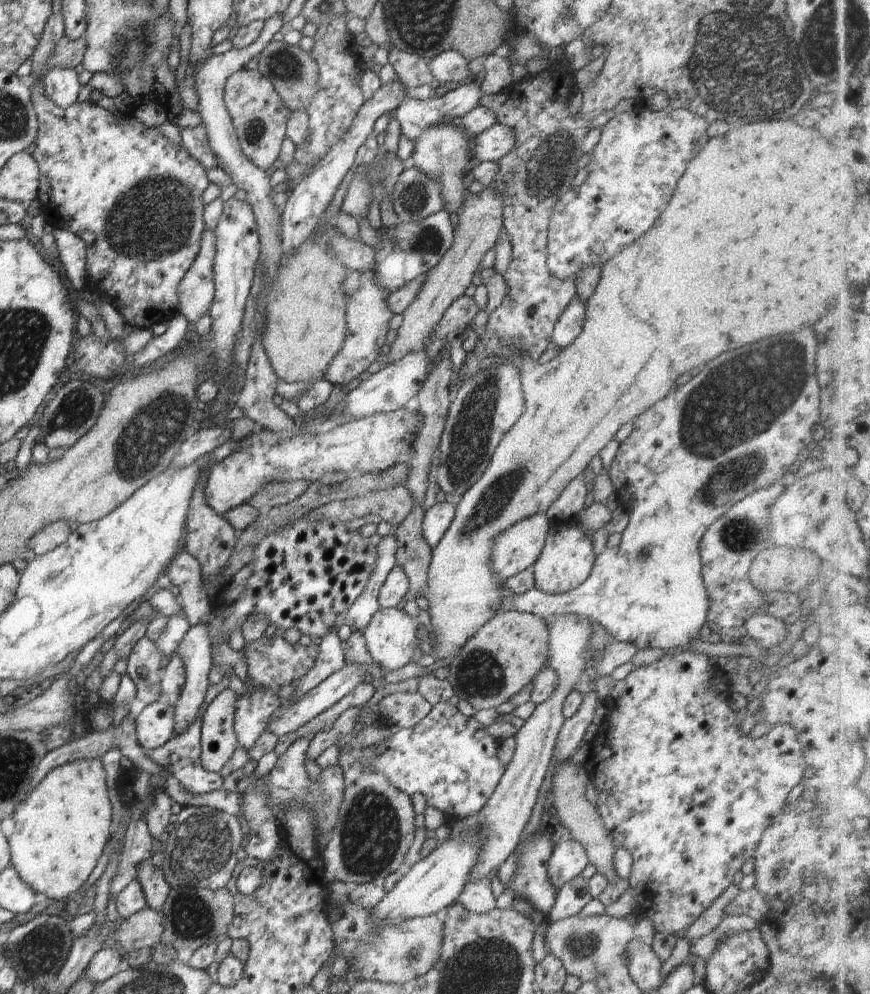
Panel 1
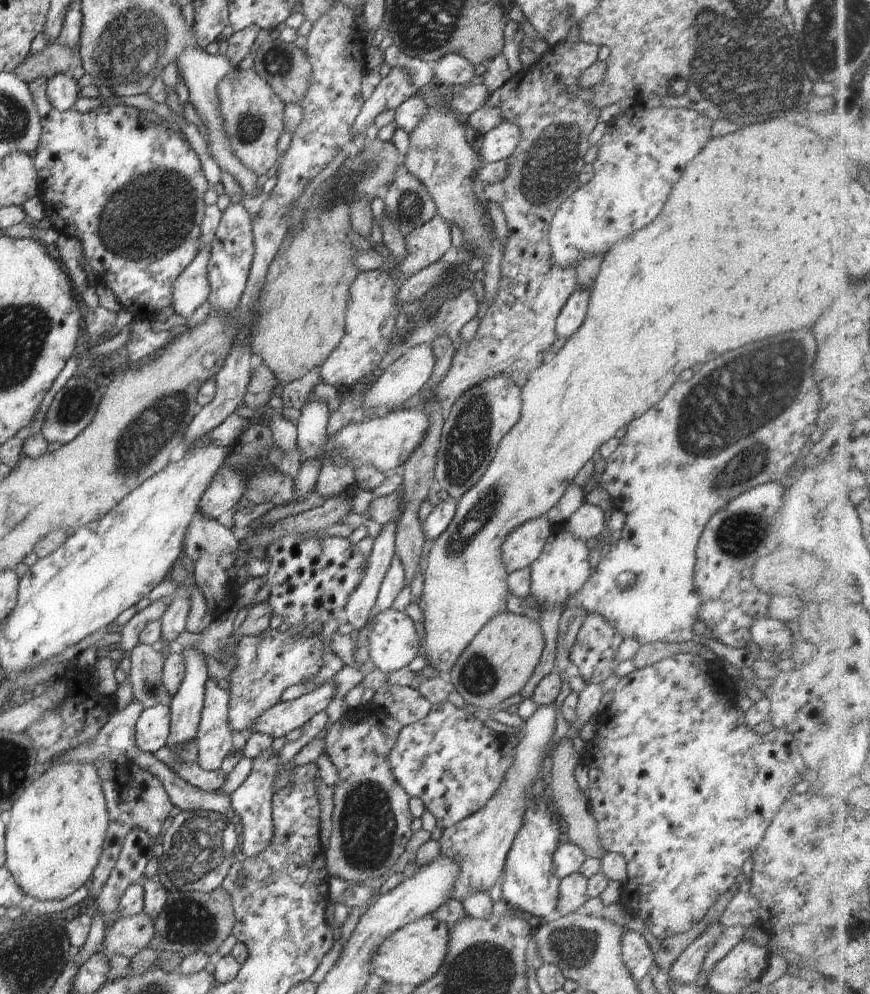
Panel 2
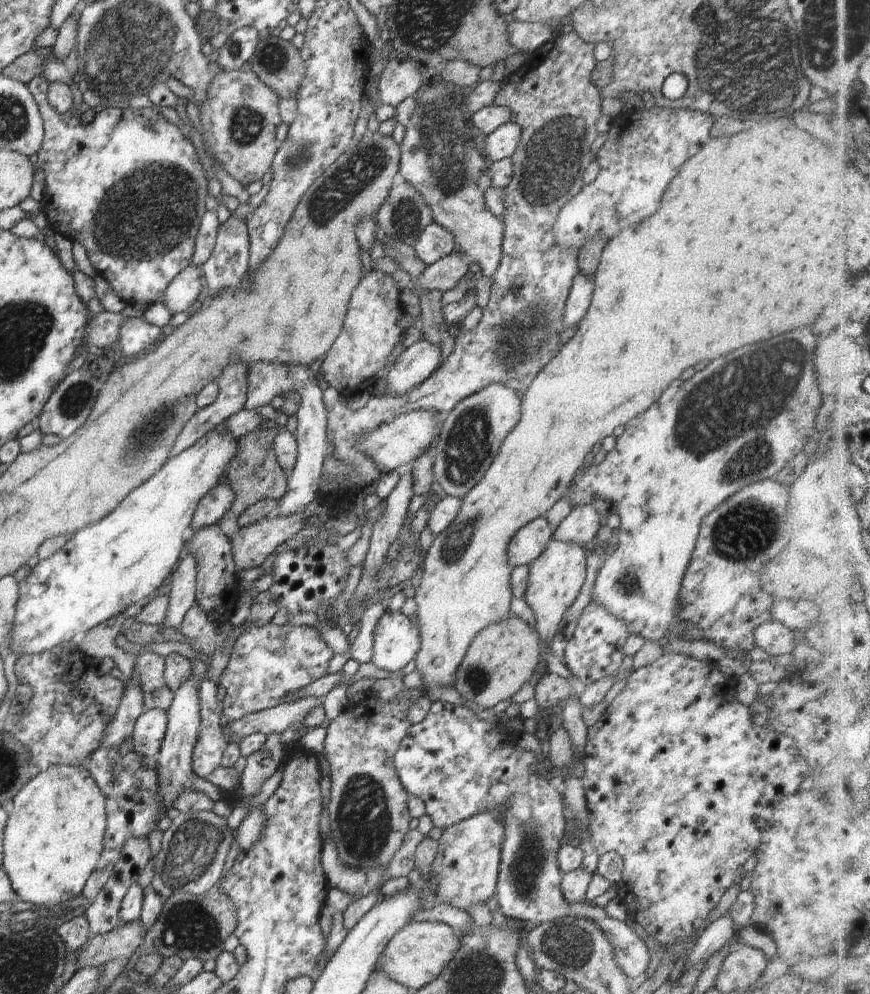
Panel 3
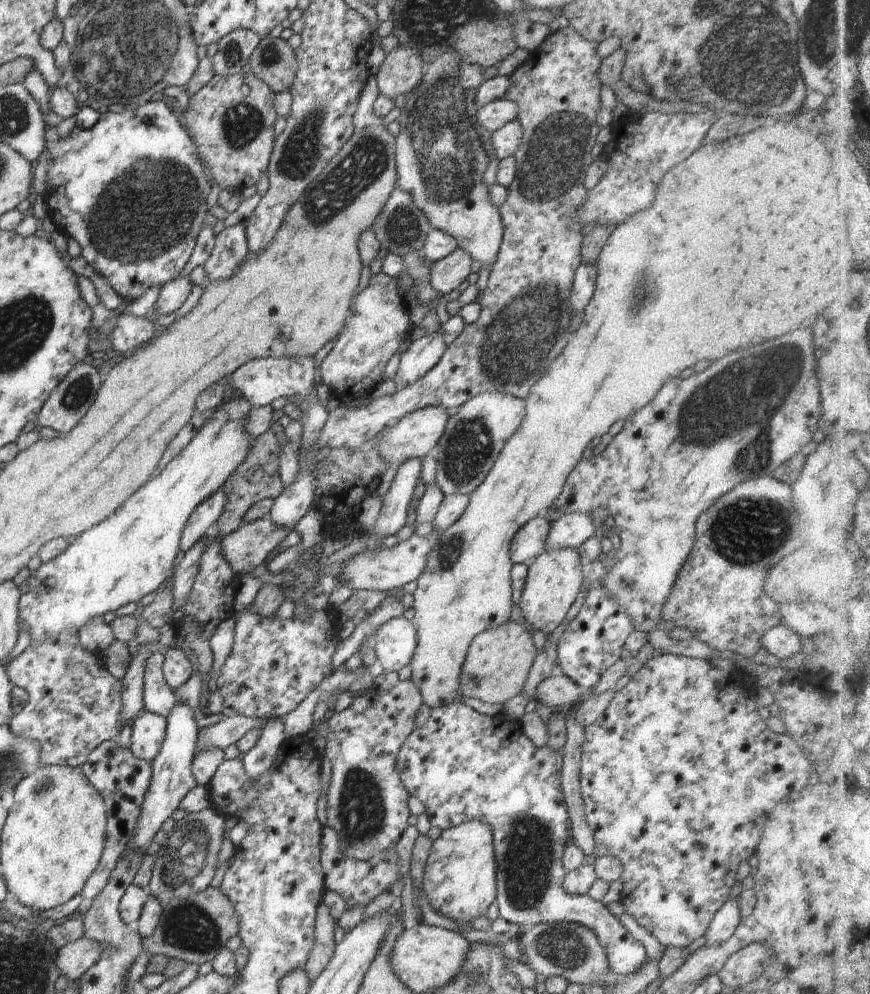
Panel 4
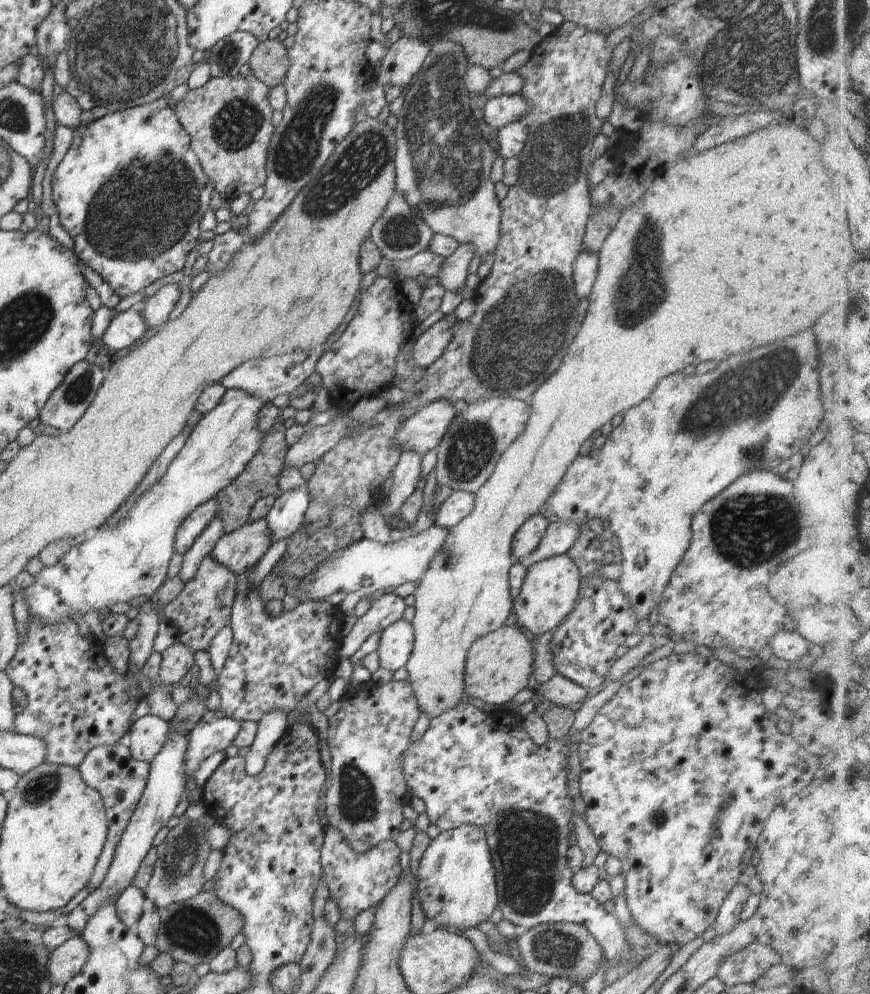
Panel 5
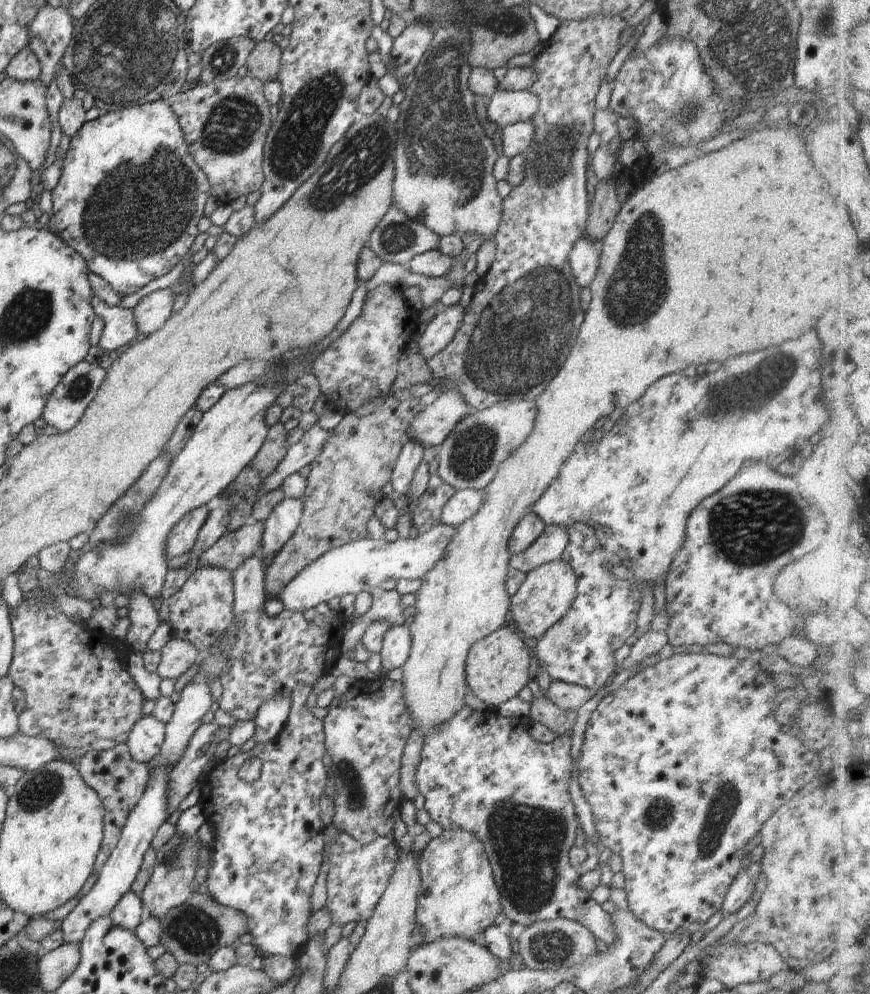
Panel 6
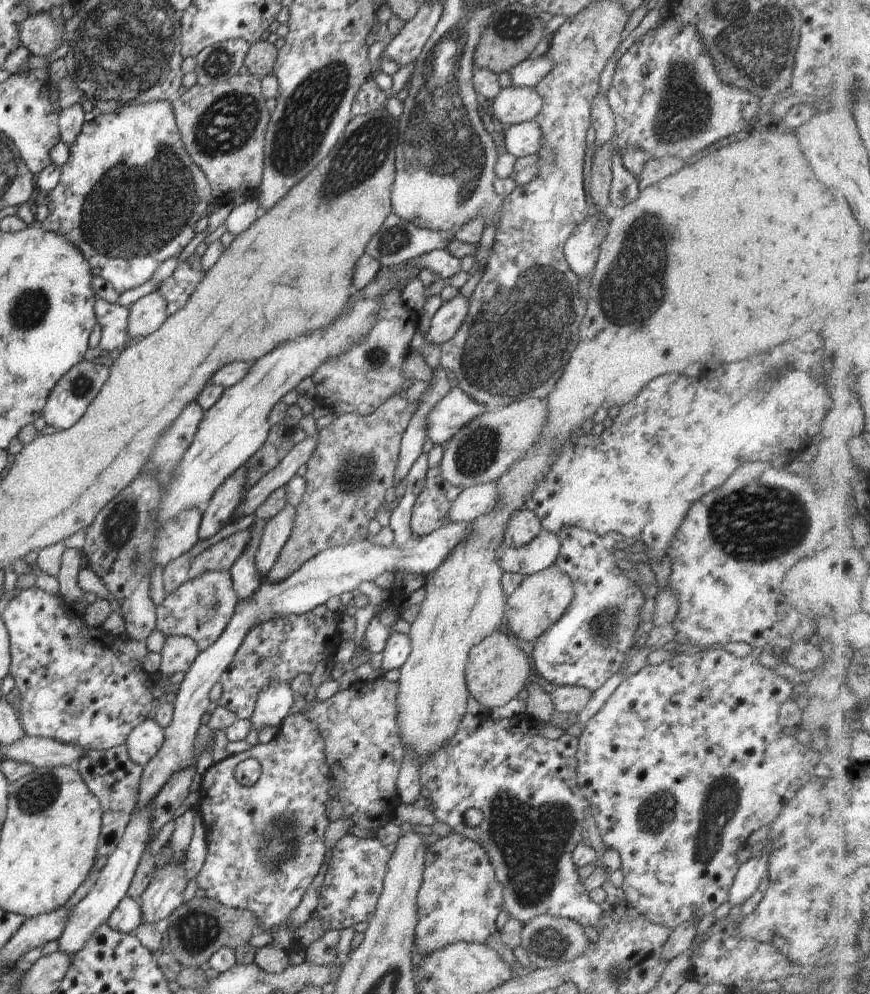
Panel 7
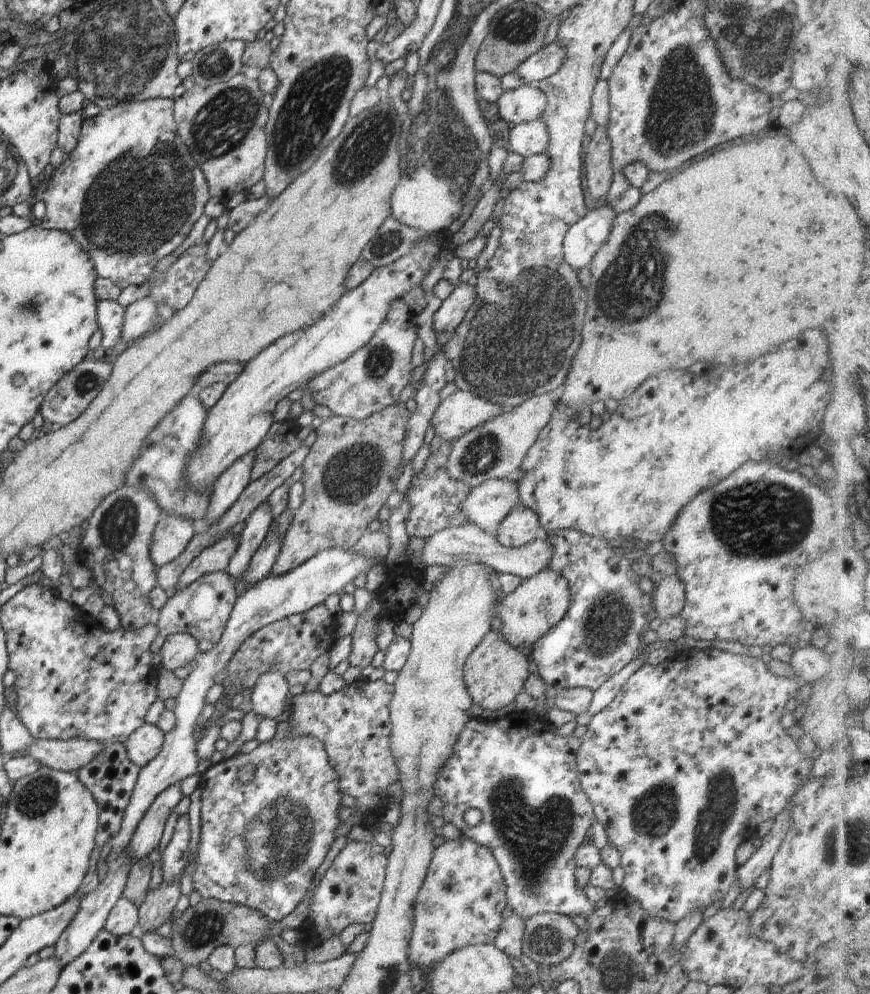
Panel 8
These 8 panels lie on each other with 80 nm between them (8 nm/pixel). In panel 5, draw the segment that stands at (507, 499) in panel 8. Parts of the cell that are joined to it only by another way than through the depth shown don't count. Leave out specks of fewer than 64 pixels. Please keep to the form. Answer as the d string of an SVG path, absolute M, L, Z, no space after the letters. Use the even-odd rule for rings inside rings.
M453 491L439 506L435 524L450 530L462 522L475 507L475 494L468 491Z

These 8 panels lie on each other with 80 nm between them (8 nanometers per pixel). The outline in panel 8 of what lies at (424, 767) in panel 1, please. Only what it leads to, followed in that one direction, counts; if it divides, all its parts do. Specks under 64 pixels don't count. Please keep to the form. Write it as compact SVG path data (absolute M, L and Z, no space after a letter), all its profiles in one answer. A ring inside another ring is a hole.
M516 710L515 712L507 714L501 719L495 721L487 721L483 718L475 718L474 716L466 723L466 726L462 729L461 735L454 745L450 758L444 762L444 766L440 768L438 772L438 780L434 784L434 796L438 796L443 802L443 810L440 816L444 818L446 823L451 823L456 826L460 832L462 832L463 838L469 838L480 846L488 848L494 860L498 866L500 866L500 872L504 878L504 885L506 886L506 902L512 908L512 911L516 916L520 916L522 920L532 918L538 914L552 913L565 915L572 918L573 915L582 916L582 918L588 918L592 912L596 912L596 906L588 900L584 887L578 887L576 884L575 876L575 853L578 848L584 842L586 833L595 822L593 814L592 804L590 800L584 794L580 780L578 778L577 770L577 755L581 745L581 739L576 736L570 735L567 737L560 736L554 731L554 726L543 719L543 717L537 716L533 713L525 713ZM476 808L482 813L482 821L474 828L470 828L466 822L464 822L464 812Z

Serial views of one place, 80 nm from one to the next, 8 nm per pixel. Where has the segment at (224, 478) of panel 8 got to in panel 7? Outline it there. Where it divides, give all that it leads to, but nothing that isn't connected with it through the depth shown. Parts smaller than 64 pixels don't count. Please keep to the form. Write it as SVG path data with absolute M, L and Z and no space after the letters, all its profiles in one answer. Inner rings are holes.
M244 466L238 468L214 494L214 498L203 507L202 524L200 524L199 540L210 539L223 527L231 523L233 512L241 502L242 490L246 482Z

